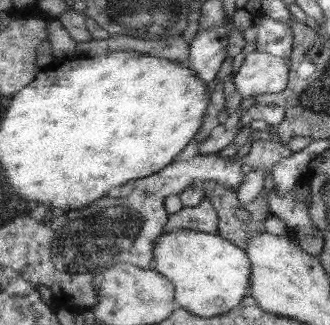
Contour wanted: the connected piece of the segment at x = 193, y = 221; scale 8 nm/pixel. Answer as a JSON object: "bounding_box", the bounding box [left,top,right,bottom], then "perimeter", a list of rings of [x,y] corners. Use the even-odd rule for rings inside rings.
{"bounding_box":[165,196,219,234],"perimeter":[[[206,196],[197,207],[183,207],[177,213],[169,215],[165,226],[166,233],[177,229],[190,228],[198,232],[219,234],[219,214],[214,203]]]}

